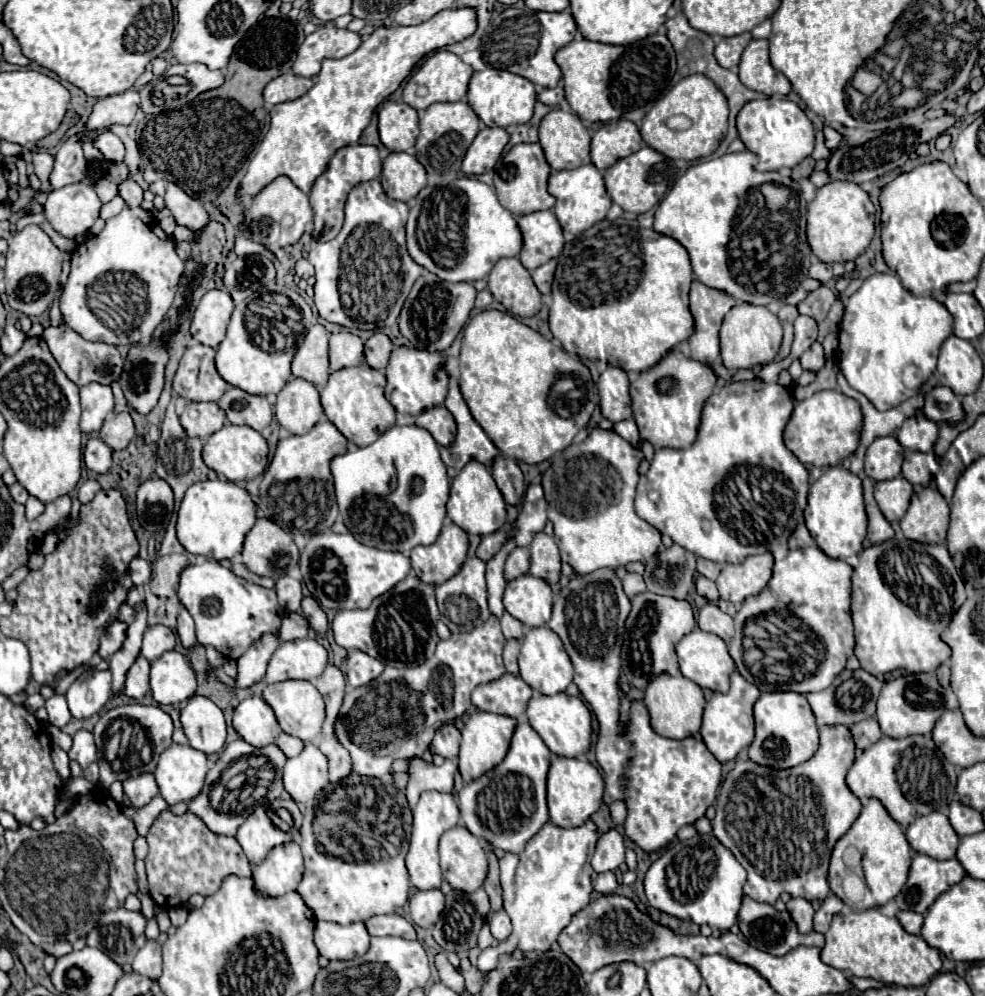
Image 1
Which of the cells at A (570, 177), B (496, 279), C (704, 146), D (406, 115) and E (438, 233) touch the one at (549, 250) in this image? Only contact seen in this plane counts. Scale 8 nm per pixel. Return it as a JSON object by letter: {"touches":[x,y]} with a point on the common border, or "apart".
{"A":{"touches":[558,221]},"B":{"touches":[522,264]},"C":"apart","D":"apart","E":{"touches":[521,235]}}

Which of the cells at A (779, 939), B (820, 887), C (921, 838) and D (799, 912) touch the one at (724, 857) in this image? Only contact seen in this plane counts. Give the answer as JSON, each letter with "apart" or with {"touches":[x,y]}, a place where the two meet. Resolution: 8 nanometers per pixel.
{"A":{"touches":[739,909]},"B":{"touches":[735,857]},"C":"apart","D":"apart"}

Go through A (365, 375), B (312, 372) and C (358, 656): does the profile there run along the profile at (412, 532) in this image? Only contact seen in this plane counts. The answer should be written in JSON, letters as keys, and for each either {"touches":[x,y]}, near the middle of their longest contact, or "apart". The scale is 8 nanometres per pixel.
{"A":{"touches":[375,440]},"B":"apart","C":"apart"}

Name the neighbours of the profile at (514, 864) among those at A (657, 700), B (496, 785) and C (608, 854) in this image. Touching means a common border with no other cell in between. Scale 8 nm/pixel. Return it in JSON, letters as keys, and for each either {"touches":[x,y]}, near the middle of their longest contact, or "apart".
{"A":"apart","B":{"touches":[529,840]},"C":{"touches":[596,840]}}

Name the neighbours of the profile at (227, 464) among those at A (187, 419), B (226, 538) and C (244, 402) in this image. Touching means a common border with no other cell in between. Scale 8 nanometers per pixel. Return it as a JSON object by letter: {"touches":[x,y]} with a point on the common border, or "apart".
{"A":{"touches":[216,431]},"B":{"touches":[231,480]},"C":{"touches":[245,424]}}

